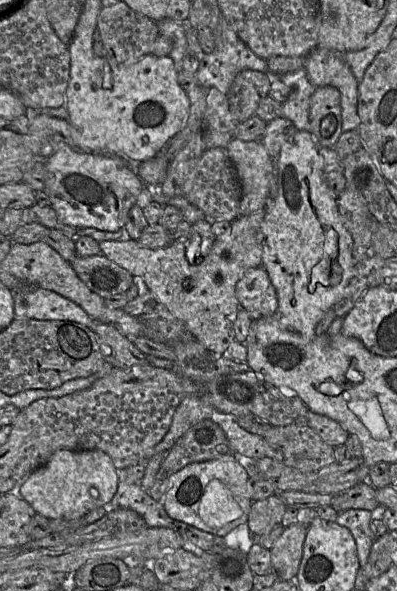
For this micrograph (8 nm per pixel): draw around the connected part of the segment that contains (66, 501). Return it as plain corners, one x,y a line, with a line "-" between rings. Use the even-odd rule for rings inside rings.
102,450
55,452
46,464
33,471
19,486
17,494
38,514
47,519
79,519
90,511
104,507
118,488
116,468
110,456

